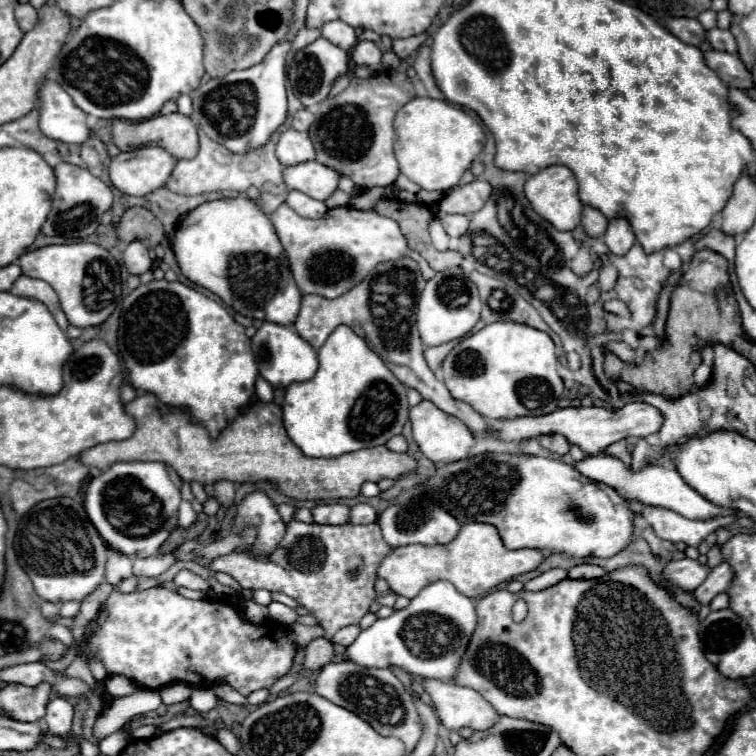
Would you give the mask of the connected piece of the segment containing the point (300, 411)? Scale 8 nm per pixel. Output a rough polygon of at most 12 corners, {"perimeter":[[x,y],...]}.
{"perimeter":[[339,325],[291,383],[285,431],[307,457],[385,445],[407,387]]}

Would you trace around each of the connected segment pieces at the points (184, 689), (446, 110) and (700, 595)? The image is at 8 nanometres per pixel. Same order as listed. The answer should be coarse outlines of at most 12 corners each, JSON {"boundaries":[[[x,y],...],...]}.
{"boundaries":[[[171,683],[159,689],[165,705],[191,697],[191,685]],[[431,97],[395,115],[399,171],[455,187],[485,147],[471,115]],[[721,563],[693,591],[701,605],[723,593],[733,577],[729,563]]]}

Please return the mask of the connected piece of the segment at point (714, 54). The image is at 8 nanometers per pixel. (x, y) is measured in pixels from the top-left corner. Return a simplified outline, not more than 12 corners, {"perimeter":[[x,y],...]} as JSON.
{"perimeter":[[703,51],[703,59],[737,89],[753,87],[737,55]]}

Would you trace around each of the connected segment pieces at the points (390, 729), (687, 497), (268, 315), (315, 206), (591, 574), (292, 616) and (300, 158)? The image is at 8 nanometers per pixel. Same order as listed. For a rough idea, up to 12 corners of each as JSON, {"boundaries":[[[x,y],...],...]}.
{"boundaries":[[[329,663],[315,693],[377,733],[421,739],[413,697],[391,669]],[[611,455],[575,463],[589,479],[687,519],[737,513],[713,505],[673,467],[631,471]],[[209,201],[173,235],[181,273],[237,313],[301,305],[269,217]],[[289,191],[285,201],[297,215],[321,219],[323,201],[301,191]],[[589,563],[569,569],[571,579],[599,579],[601,567]],[[271,603],[269,617],[279,625],[297,623],[295,609]],[[287,129],[277,143],[283,167],[313,161],[313,143]]]}

